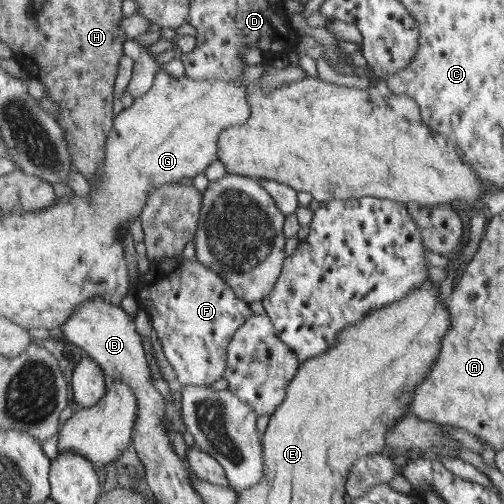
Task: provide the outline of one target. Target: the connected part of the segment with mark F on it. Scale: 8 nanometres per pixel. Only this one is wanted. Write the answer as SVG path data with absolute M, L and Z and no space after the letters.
M179 255L160 263L160 276L155 274L144 283L144 302L150 308L153 330L161 341L164 355L174 369L177 379L184 385L210 386L224 377L227 369L228 347L237 330L245 324L253 310L249 302L239 298L235 290L217 272L203 265L197 256L191 259Z

